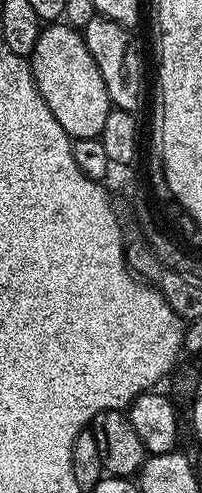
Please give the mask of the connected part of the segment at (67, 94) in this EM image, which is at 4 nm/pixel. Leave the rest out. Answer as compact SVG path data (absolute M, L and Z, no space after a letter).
M63 21L44 26L29 62L37 89L41 97L45 97L45 105L49 105L61 129L65 129L72 140L97 139L105 129L105 121L113 108L101 69L97 69L97 61L93 61L93 53L89 53L82 34Z

